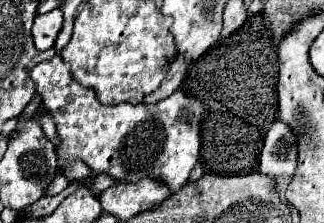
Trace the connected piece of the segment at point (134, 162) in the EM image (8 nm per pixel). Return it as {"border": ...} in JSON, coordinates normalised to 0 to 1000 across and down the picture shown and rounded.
{"border":[[[182,247],[102,300],[96,354],[108,372],[108,417],[127,426],[127,462],[139,471],[139,489],[151,498],[151,516],[170,534],[170,561],[176,561],[176,623],[182,623],[176,758],[182,767],[219,722],[250,713],[287,776],[330,776],[367,821],[423,821],[435,803],[503,812],[503,830],[522,839],[528,874],[540,874],[583,812],[583,785],[614,722],[614,659],[620,659],[614,543],[627,516],[627,480],[620,462],[608,462],[608,444],[583,444],[559,408],[540,408],[528,435],[478,471],[373,462],[373,471],[336,480],[306,462],[287,408],[250,390],[238,363],[219,354],[213,300],[201,300]]]}

